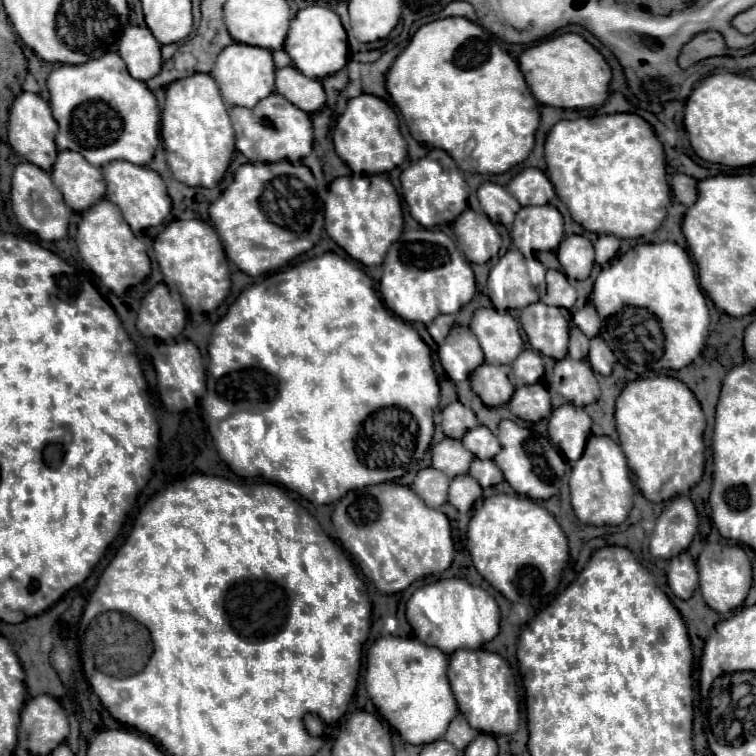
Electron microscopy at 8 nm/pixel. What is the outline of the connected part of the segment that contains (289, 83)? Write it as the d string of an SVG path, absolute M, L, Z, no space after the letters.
M296 68L276 70L276 92L280 96L286 96L286 100L302 108L306 114L318 112L326 102L322 84L318 80L306 78Z

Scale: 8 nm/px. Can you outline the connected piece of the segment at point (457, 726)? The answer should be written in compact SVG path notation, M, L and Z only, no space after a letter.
M458 714L458 716L450 722L444 740L450 740L450 744L454 744L454 748L458 748L460 752L464 752L464 750L468 748L468 744L474 740L474 736L478 736L478 732L474 732L474 730L470 728L470 724L466 722L466 718L464 718L462 714Z

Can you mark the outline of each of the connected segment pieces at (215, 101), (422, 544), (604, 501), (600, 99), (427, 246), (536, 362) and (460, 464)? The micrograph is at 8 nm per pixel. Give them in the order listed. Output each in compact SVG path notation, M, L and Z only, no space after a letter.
M192 74L168 86L160 132L166 160L176 180L186 186L214 188L224 178L234 154L234 128L220 88L210 74Z
M386 482L348 492L336 504L332 524L336 538L352 554L364 576L384 594L400 592L418 578L442 574L452 564L454 544L448 518L422 504L408 486Z
M592 436L586 444L586 450L578 462L571 467L569 478L572 508L578 520L592 526L618 526L628 518L632 508L634 484L630 480L626 456L614 440L608 436Z
M562 34L544 40L524 50L518 62L534 98L544 106L586 110L600 108L608 98L610 66L604 56L578 34Z
M404 230L402 236L390 246L386 260L382 264L382 280L380 280L380 294L386 306L406 322L424 322L430 324L440 314L456 314L464 304L468 304L476 292L474 272L466 262L464 254L456 248L454 240L440 232L440 230Z
M524 350L518 356L518 360L514 360L512 372L514 372L514 378L520 384L536 384L536 382L540 382L542 374L544 374L542 356L538 352L534 352L534 350Z
M444 438L432 448L432 468L446 472L446 476L450 478L458 474L468 474L472 458L474 454L464 448L462 440L454 438Z

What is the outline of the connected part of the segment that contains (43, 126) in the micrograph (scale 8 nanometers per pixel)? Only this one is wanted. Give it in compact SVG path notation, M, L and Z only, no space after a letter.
M22 92L14 100L9 111L7 143L14 148L16 154L20 154L24 160L36 164L38 168L50 172L50 168L56 160L56 154L58 154L56 144L54 144L56 132L58 132L58 124L44 98L40 98L38 94L32 94L32 92Z

